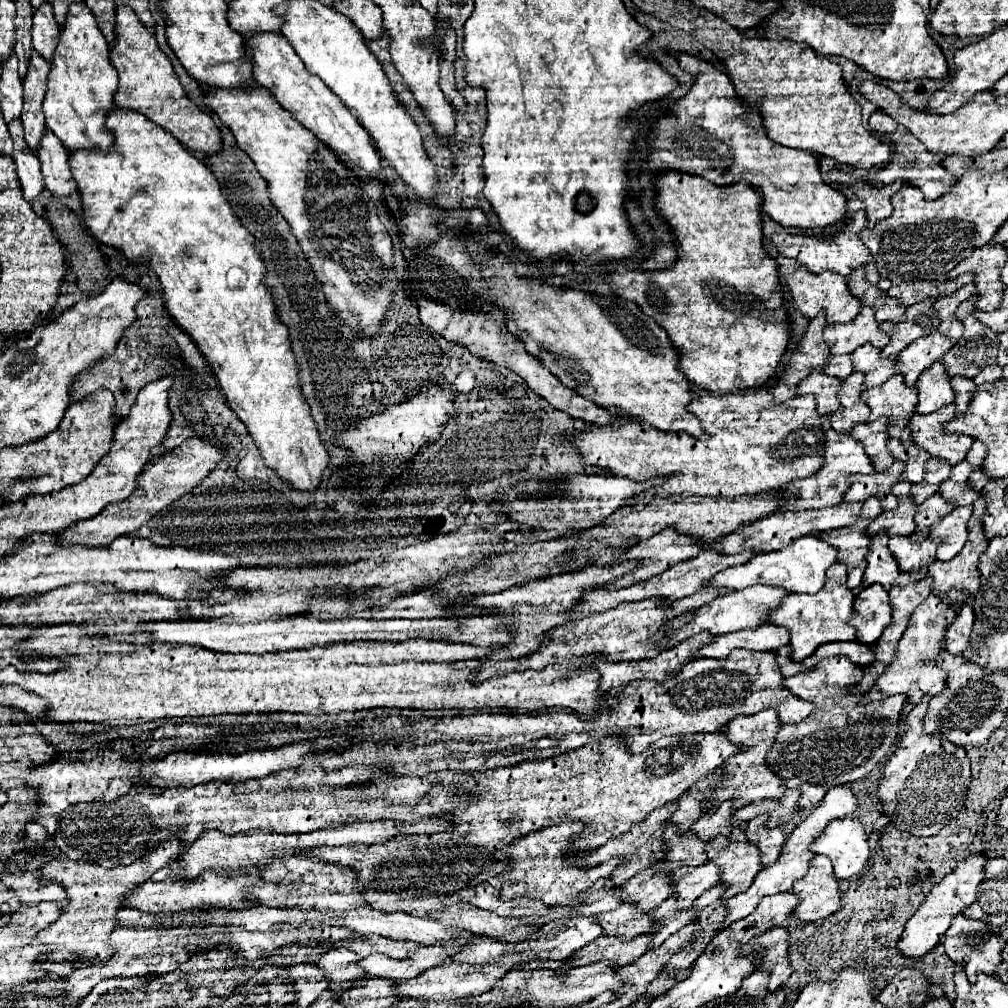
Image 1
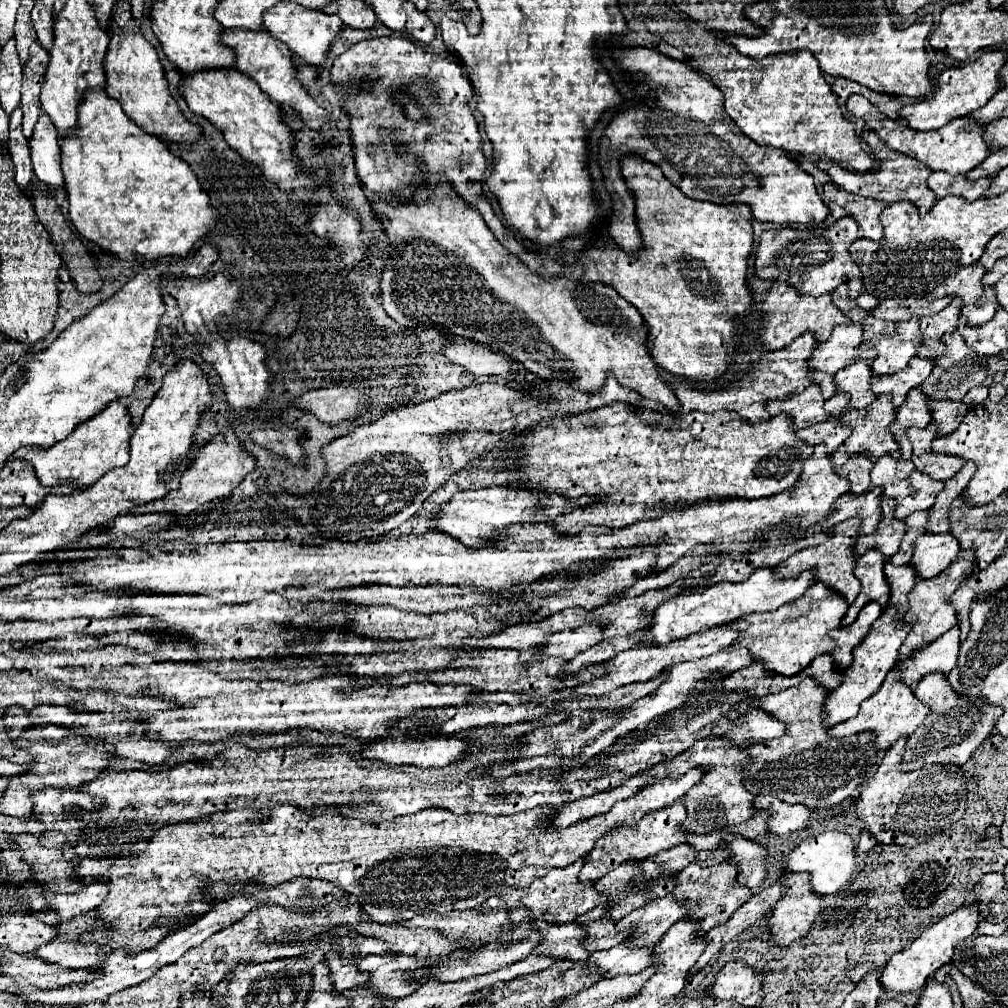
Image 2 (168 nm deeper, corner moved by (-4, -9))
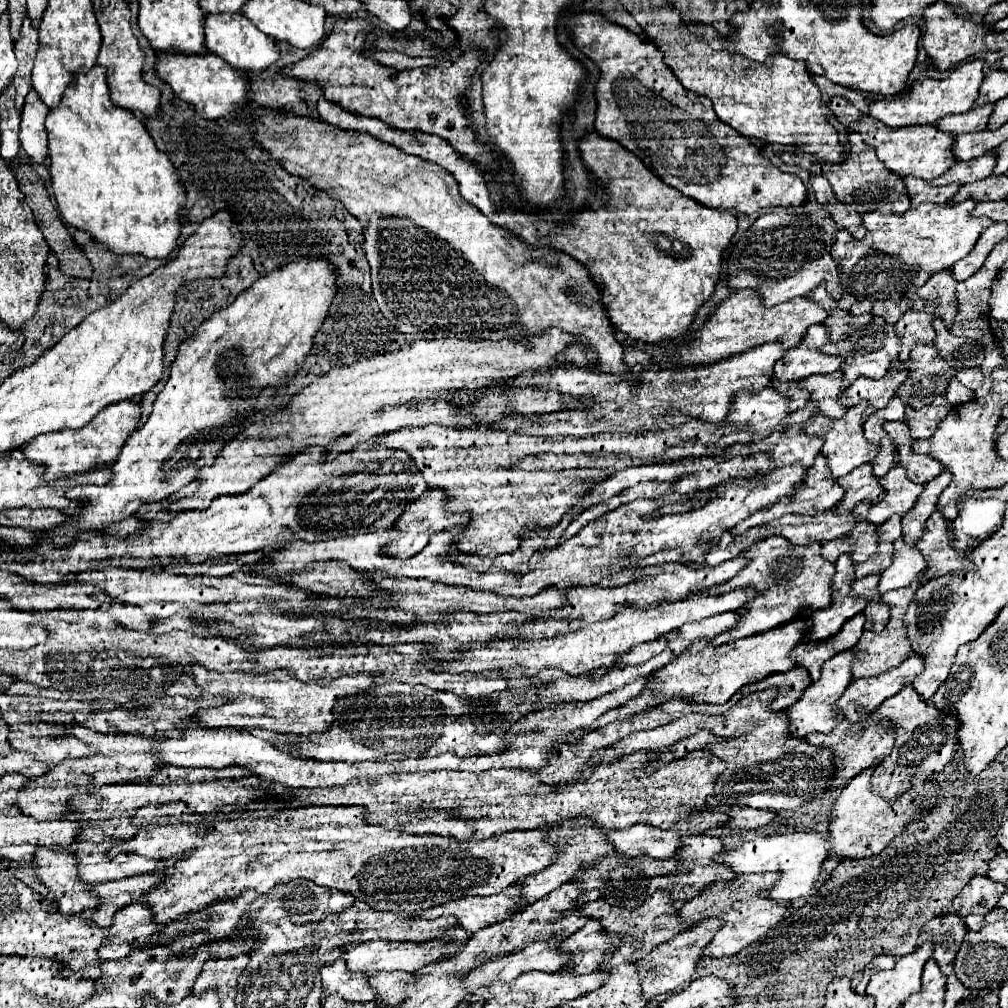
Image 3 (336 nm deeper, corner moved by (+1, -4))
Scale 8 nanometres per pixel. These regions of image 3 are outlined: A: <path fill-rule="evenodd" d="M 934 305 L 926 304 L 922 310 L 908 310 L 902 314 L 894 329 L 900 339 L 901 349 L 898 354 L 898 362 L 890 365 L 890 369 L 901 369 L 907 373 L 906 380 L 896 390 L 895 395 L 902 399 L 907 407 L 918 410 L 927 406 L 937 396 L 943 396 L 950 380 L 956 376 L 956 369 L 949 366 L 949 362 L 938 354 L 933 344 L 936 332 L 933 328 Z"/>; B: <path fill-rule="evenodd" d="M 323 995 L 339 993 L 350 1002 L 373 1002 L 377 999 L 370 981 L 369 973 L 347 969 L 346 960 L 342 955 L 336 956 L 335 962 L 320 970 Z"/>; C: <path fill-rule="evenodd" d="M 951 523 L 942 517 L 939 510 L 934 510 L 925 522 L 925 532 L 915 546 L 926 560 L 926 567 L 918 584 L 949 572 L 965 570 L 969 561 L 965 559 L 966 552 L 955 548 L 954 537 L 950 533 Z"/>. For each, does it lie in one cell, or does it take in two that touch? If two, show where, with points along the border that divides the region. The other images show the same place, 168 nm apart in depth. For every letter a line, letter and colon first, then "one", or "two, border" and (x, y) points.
A: two, border (932, 343), (916, 344), (909, 351), (907, 358), (904, 361), (898, 362)
B: one
C: one

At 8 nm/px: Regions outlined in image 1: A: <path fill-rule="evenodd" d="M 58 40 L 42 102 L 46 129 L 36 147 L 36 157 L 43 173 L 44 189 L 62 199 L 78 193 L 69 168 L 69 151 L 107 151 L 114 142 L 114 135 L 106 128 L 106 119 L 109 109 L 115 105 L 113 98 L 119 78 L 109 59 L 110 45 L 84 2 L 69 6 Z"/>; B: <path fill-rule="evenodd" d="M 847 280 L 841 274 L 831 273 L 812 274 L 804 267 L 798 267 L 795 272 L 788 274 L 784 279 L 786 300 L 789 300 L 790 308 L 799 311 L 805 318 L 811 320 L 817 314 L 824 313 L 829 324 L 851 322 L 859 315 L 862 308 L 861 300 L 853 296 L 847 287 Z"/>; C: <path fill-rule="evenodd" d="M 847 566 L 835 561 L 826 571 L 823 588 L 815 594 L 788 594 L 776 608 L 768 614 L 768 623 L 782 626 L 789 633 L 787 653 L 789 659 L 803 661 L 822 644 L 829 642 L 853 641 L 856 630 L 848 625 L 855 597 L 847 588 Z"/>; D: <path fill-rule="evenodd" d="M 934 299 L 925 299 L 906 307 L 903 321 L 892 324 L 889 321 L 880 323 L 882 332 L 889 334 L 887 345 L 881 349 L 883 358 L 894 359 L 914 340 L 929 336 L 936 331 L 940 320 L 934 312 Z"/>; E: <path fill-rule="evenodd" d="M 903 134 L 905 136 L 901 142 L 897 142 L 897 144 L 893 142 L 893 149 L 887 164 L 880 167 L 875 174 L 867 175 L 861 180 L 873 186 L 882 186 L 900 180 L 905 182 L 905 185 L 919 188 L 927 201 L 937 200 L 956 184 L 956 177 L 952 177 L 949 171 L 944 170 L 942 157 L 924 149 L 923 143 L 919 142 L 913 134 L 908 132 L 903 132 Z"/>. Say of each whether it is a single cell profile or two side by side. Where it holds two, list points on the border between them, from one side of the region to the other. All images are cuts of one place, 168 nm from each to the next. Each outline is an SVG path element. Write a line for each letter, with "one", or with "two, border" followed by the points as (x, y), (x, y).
A: two, border (46, 129), (58, 139), (68, 151)
B: one
C: one
D: one
E: one

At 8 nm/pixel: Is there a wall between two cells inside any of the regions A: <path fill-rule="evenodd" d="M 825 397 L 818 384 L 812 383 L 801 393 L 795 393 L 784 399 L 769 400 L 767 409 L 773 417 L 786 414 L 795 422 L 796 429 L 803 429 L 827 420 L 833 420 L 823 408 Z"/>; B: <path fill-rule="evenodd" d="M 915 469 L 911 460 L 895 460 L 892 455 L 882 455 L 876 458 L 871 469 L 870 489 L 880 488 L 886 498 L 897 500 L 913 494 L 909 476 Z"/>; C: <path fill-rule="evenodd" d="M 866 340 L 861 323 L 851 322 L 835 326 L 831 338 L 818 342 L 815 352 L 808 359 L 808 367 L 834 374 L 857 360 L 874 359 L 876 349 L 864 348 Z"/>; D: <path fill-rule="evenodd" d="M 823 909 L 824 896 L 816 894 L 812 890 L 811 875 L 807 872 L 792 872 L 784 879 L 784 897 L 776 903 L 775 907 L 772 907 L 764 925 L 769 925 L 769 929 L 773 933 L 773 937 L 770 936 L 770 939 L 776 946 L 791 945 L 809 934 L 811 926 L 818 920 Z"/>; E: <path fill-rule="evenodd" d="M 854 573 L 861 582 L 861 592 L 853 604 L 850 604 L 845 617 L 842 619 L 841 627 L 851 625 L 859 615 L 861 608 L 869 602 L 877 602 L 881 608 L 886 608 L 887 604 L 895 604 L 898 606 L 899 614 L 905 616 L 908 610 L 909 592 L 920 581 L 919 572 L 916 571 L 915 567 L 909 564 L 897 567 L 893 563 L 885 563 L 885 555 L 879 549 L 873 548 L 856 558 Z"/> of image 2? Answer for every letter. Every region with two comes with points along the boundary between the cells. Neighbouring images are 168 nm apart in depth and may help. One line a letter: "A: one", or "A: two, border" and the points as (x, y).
A: one
B: one
C: one
D: one
E: two, border (885, 563), (883, 571), (884, 577), (890, 586), (889, 603)

